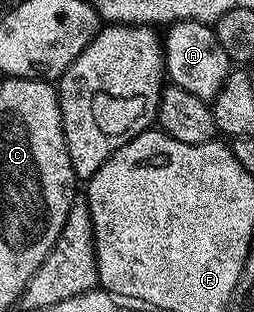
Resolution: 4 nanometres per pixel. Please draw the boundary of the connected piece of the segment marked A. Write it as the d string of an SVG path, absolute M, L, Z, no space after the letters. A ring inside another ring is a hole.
M177 21L166 33L162 38L163 64L170 84L189 91L189 95L197 95L202 101L214 101L233 68L229 55L225 55L225 47L217 43L214 28L205 21Z

